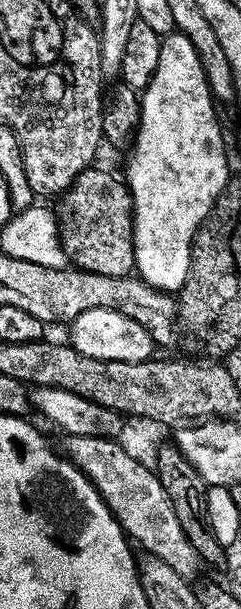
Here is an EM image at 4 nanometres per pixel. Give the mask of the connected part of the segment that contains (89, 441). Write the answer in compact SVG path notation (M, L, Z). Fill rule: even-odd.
M66 434L62 439L61 449L65 457L80 472L84 472L84 476L88 476L123 531L135 543L138 541L145 553L155 554L164 560L172 572L181 578L193 579L193 574L200 567L198 553L196 548L192 548L188 536L184 536L184 528L180 528L180 520L176 520L172 500L168 500L168 492L164 492L157 473L132 460L113 437Z

